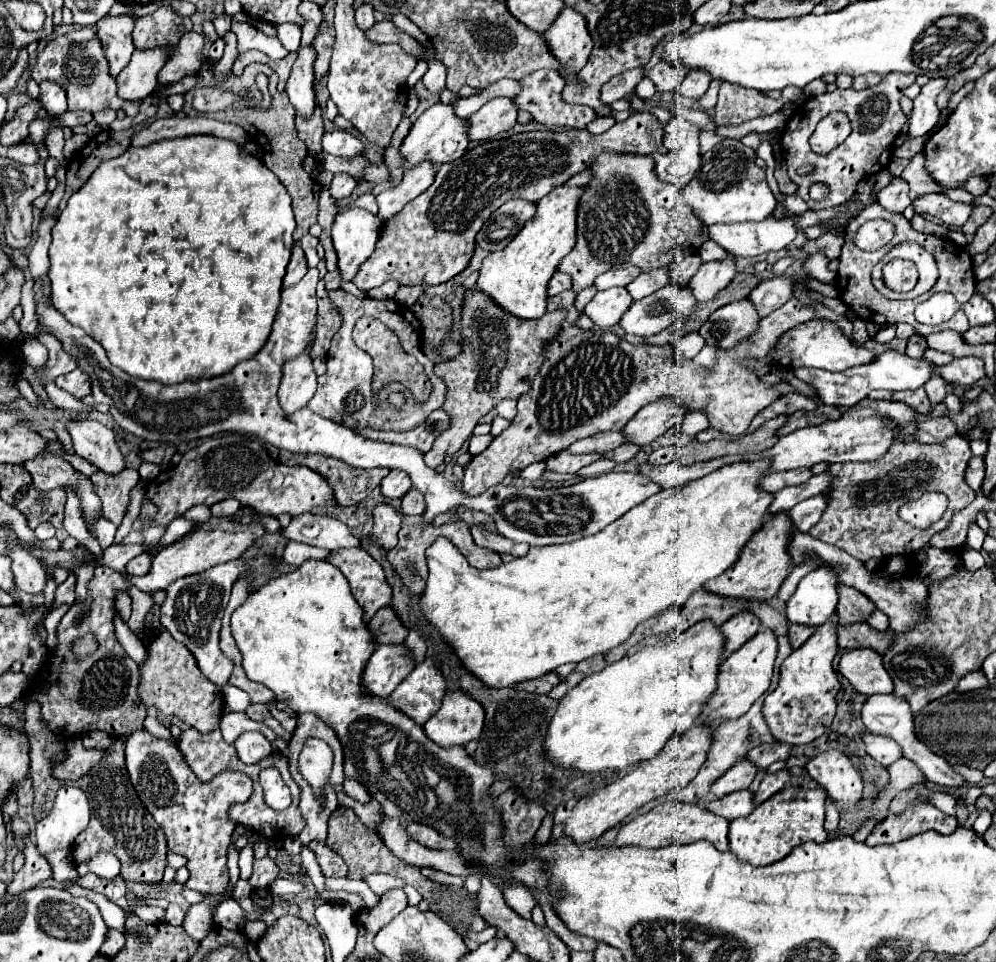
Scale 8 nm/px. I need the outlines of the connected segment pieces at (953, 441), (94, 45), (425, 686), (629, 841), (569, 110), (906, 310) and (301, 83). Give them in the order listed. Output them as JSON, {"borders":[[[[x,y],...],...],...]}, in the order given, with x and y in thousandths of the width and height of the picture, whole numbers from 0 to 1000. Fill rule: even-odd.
{"borders":[[[[955,453],[941,462],[925,459],[899,459],[887,476],[874,480],[850,480],[834,482],[830,491],[836,495],[828,514],[832,516],[830,530],[824,541],[812,551],[820,561],[836,565],[856,580],[870,584],[872,580],[893,580],[899,576],[915,576],[931,568],[935,555],[945,553],[955,536],[979,518],[979,511],[969,503],[969,486],[975,476],[973,457],[965,453]],[[927,511],[945,511],[953,518],[953,526],[943,543],[935,545],[925,553],[917,553],[917,547],[905,538],[897,538],[897,532],[911,524],[913,518],[919,520]]],[[[79,29],[69,35],[63,35],[49,44],[43,54],[37,58],[37,67],[31,73],[33,83],[37,87],[51,83],[65,91],[69,114],[85,114],[85,116],[99,116],[105,112],[111,114],[123,114],[128,121],[136,121],[140,116],[142,106],[126,106],[117,100],[117,85],[113,79],[109,79],[109,67],[103,58],[103,50],[93,33],[93,29]]],[[[427,686],[415,694],[415,699],[397,715],[397,719],[393,719],[391,730],[397,734],[397,738],[409,742],[413,748],[425,755],[429,746],[441,738],[447,713],[445,701],[433,686]]],[[[666,834],[658,838],[654,844],[640,848],[636,854],[626,857],[617,879],[642,879],[642,881],[666,881],[672,877],[694,877],[702,873],[714,875],[722,886],[732,884],[732,852],[718,848],[716,844],[700,838],[700,836],[684,836],[684,834]]],[[[539,73],[535,77],[531,77],[529,81],[523,81],[523,96],[515,102],[517,110],[521,110],[521,114],[529,114],[537,127],[553,133],[587,133],[591,127],[595,127],[595,123],[599,121],[593,112],[589,110],[573,110],[569,106],[563,104],[563,94],[567,89],[567,83],[561,79],[559,73]]],[[[848,252],[846,260],[844,260],[844,266],[842,266],[842,281],[840,281],[840,301],[842,301],[842,310],[862,328],[866,331],[868,335],[879,335],[883,339],[889,339],[889,337],[903,337],[903,335],[909,335],[913,339],[917,339],[923,347],[931,349],[931,347],[937,347],[937,345],[945,345],[945,343],[959,343],[963,347],[967,347],[971,341],[973,341],[973,335],[971,335],[971,328],[967,324],[961,324],[953,335],[949,337],[943,337],[943,339],[929,339],[929,337],[923,337],[917,328],[917,322],[923,314],[927,314],[927,308],[919,310],[919,312],[891,312],[889,308],[885,308],[877,295],[874,295],[874,279],[895,260],[895,256],[887,256],[885,260],[879,260],[879,262],[866,262],[862,260],[858,254],[854,252]]],[[[302,48],[298,52],[298,62],[292,73],[292,81],[288,85],[286,96],[290,98],[292,108],[296,110],[296,116],[310,123],[316,114],[316,96],[314,96],[314,64],[318,56],[316,50]]]]}

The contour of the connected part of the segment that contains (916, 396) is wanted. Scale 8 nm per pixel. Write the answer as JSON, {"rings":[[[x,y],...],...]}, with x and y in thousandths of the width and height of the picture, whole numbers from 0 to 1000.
{"rings":[[[877,405],[872,410],[872,414],[877,416],[895,416],[895,418],[909,418],[911,422],[915,422],[919,428],[923,430],[931,430],[933,428],[933,414],[929,410],[929,405],[917,405],[917,407],[891,407],[891,405]]]}

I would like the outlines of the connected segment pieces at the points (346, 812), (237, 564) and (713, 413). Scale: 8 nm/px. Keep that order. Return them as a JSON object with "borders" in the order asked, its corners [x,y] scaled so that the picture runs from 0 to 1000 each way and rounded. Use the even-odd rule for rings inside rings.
{"borders":[[[[340,838],[332,850],[330,850],[330,869],[328,869],[328,879],[342,888],[342,892],[346,894],[346,898],[350,900],[350,913],[358,913],[362,915],[364,911],[377,909],[377,906],[385,906],[385,909],[393,909],[393,900],[395,900],[395,888],[393,884],[389,884],[389,879],[385,879],[383,871],[368,863],[360,850],[354,846],[354,842]]],[[[232,582],[232,584],[220,586],[212,593],[206,593],[202,597],[180,601],[168,611],[168,624],[162,630],[162,651],[166,655],[170,655],[170,659],[176,665],[180,665],[188,672],[188,676],[196,682],[196,688],[198,688],[202,701],[206,701],[206,705],[210,705],[212,709],[216,709],[216,713],[220,713],[224,717],[224,728],[226,728],[228,736],[234,740],[246,740],[246,736],[252,732],[252,728],[250,728],[248,719],[238,717],[236,713],[230,711],[230,703],[234,699],[234,686],[228,684],[226,680],[222,680],[220,655],[222,655],[224,636],[230,626],[232,611],[234,611],[238,599],[246,593],[246,586],[248,584],[244,584],[244,582]]],[[[569,301],[565,306],[553,308],[549,312],[549,324],[553,322],[569,322],[569,330],[563,338],[563,345],[559,351],[555,351],[549,362],[547,362],[547,374],[541,383],[539,393],[535,393],[533,405],[527,407],[521,416],[519,416],[519,432],[517,437],[511,441],[509,447],[505,447],[501,453],[495,455],[495,459],[491,462],[491,466],[479,474],[473,476],[473,480],[467,484],[467,497],[465,497],[465,511],[471,516],[479,516],[485,514],[489,507],[501,503],[511,489],[525,489],[527,484],[535,482],[535,480],[543,480],[549,478],[551,474],[571,466],[575,459],[601,451],[601,449],[609,449],[609,447],[626,447],[626,443],[640,430],[642,424],[646,424],[648,420],[658,418],[660,414],[666,412],[674,412],[680,414],[684,418],[688,418],[688,422],[692,426],[708,426],[712,432],[712,439],[718,447],[728,449],[728,451],[736,451],[742,453],[750,447],[750,443],[754,441],[754,437],[770,422],[774,422],[774,418],[778,418],[780,414],[786,412],[786,407],[778,405],[774,399],[768,399],[758,385],[752,385],[750,380],[744,380],[744,374],[766,374],[770,378],[776,378],[776,370],[774,364],[780,358],[782,349],[786,349],[790,343],[798,341],[804,335],[810,335],[816,331],[816,320],[814,318],[804,318],[802,312],[794,310],[792,314],[788,314],[788,318],[784,318],[782,322],[774,324],[772,328],[762,333],[762,343],[758,343],[758,347],[754,351],[750,351],[750,356],[742,356],[742,360],[738,360],[738,364],[720,364],[720,374],[718,380],[714,385],[706,385],[704,380],[700,380],[696,374],[678,374],[676,370],[676,362],[670,360],[636,360],[632,356],[628,356],[626,351],[611,347],[611,345],[599,345],[599,343],[583,343],[579,341],[576,335],[581,330],[581,324],[575,318],[577,314],[577,304]]]]}

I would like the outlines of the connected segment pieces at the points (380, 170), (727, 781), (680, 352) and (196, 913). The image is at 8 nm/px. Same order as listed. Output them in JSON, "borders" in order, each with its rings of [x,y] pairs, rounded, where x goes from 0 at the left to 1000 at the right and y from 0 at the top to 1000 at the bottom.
{"borders":[[[[368,173],[368,177],[364,179],[364,187],[372,189],[372,191],[381,191],[385,187],[391,187],[391,177],[387,173]]],[[[740,792],[740,796],[732,798],[730,805],[726,805],[726,809],[722,809],[716,817],[714,817],[714,823],[720,827],[720,830],[726,830],[728,825],[734,825],[738,821],[748,821],[754,817],[758,805],[762,802],[760,796],[756,796],[756,792]]],[[[694,345],[682,353],[678,366],[680,370],[686,370],[686,372],[698,372],[706,360],[708,360],[708,353],[704,351],[704,347]]],[[[206,931],[206,938],[202,940],[194,940],[190,942],[188,946],[188,952],[186,952],[186,969],[196,975],[196,979],[202,979],[212,967],[214,967],[214,956],[212,956],[212,936],[222,936],[224,931]]]]}

